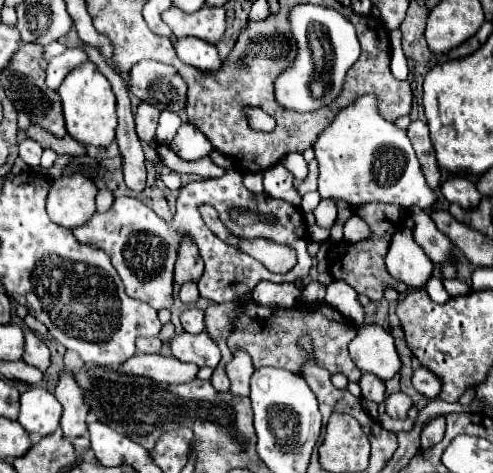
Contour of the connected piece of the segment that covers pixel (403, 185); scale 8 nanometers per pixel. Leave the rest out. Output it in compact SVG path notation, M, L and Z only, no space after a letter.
M362 95L356 103L340 111L332 125L320 133L314 151L320 165L320 197L342 199L348 205L392 203L404 209L416 205L424 211L436 203L436 193L426 185L406 131L376 113L376 99L372 95Z

